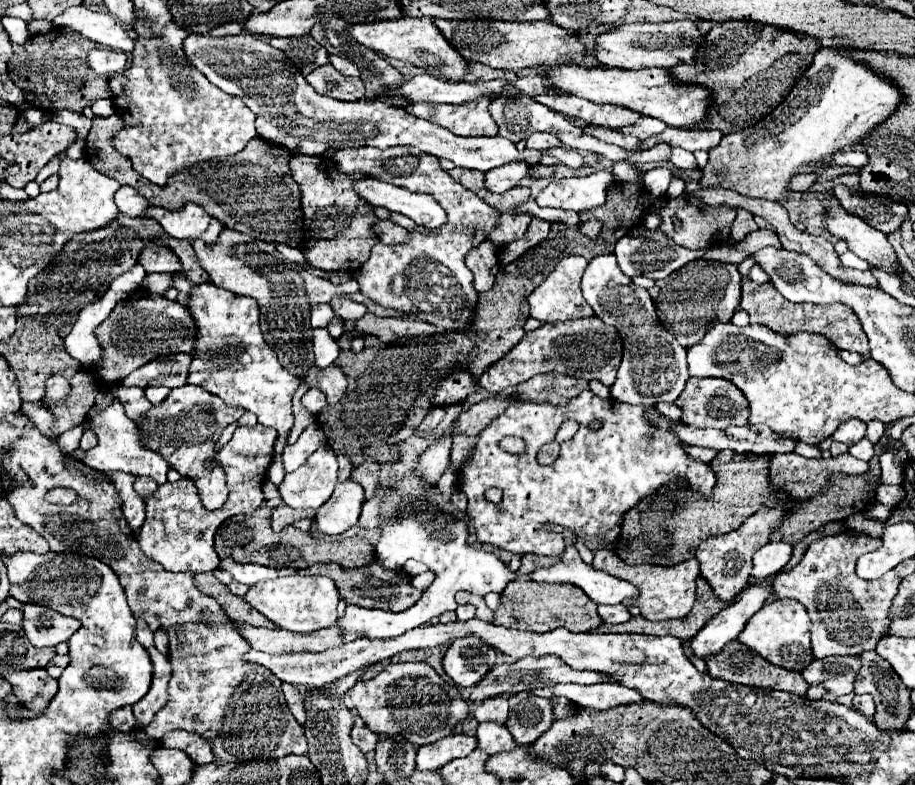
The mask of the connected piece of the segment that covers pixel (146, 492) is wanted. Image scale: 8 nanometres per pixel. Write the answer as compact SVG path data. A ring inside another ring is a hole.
M138 476L136 482L134 482L134 490L140 494L142 500L144 500L146 496L152 496L156 488L158 488L158 484L156 484L152 478L142 478L142 476Z

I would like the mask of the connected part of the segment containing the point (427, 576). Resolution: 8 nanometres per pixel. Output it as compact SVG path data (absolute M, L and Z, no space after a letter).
M424 572L424 574L418 574L418 576L412 576L412 586L424 592L430 586L432 580L434 580L434 572Z

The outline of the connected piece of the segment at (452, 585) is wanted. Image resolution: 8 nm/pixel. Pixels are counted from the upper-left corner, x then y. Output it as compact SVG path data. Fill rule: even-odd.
M412 502L410 506L400 508L396 518L384 520L380 528L380 540L376 544L376 554L380 566L386 570L398 570L402 568L406 558L416 558L430 566L430 570L436 572L436 580L432 586L422 594L420 602L410 606L404 612L384 612L384 610L368 610L360 606L346 606L344 618L338 618L338 626L346 632L360 632L366 638L394 638L400 636L412 628L418 628L432 618L438 618L446 610L456 610L454 594L458 590L473 588L473 594L481 597L488 592L502 594L508 582L518 578L518 570L512 572L506 562L502 562L496 554L486 552L482 548L472 548L468 544L468 526L464 518L454 518L450 514L440 512L434 504L428 502Z

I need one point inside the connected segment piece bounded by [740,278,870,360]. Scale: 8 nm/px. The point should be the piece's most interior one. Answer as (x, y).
(764, 305)

